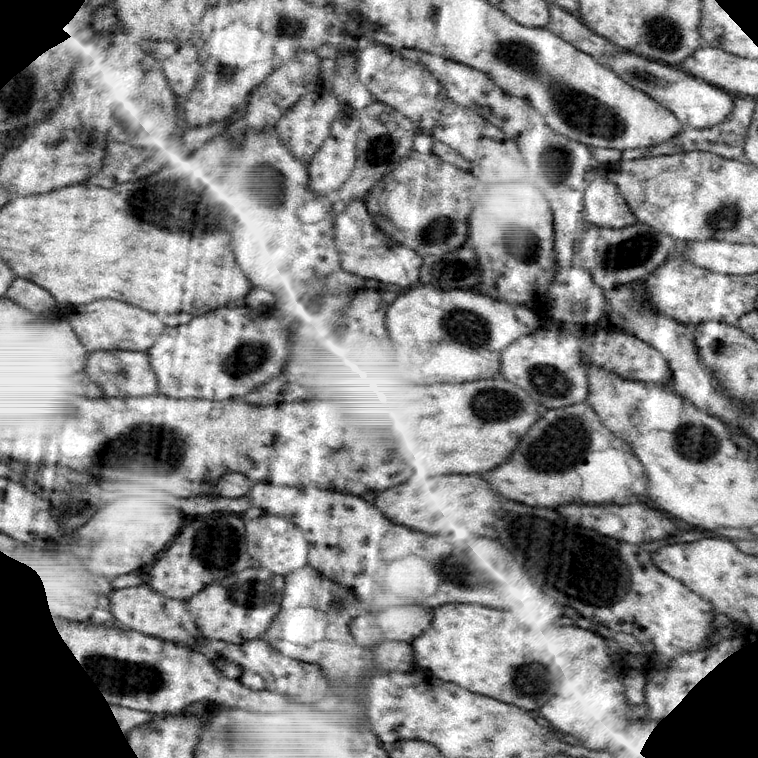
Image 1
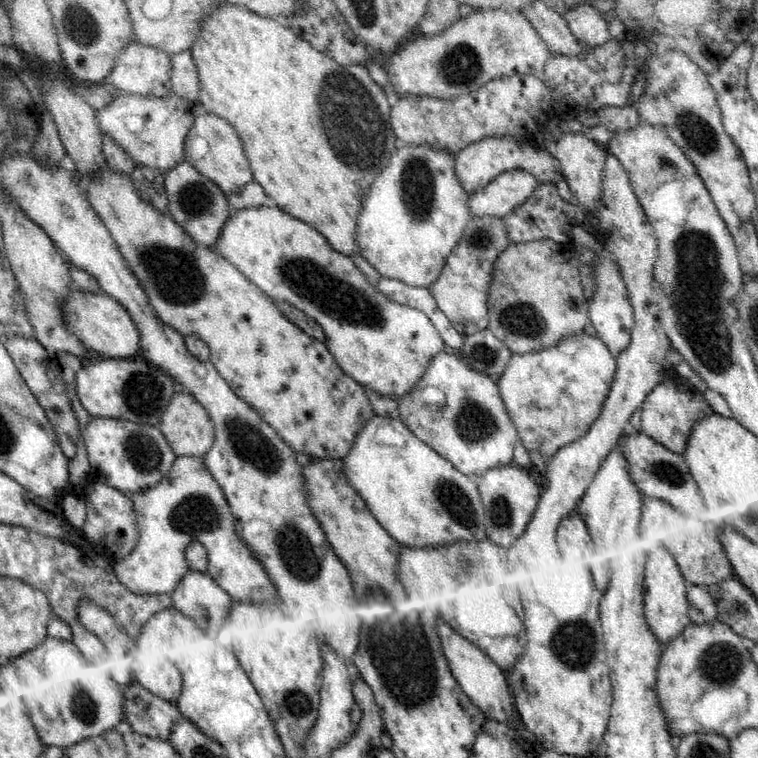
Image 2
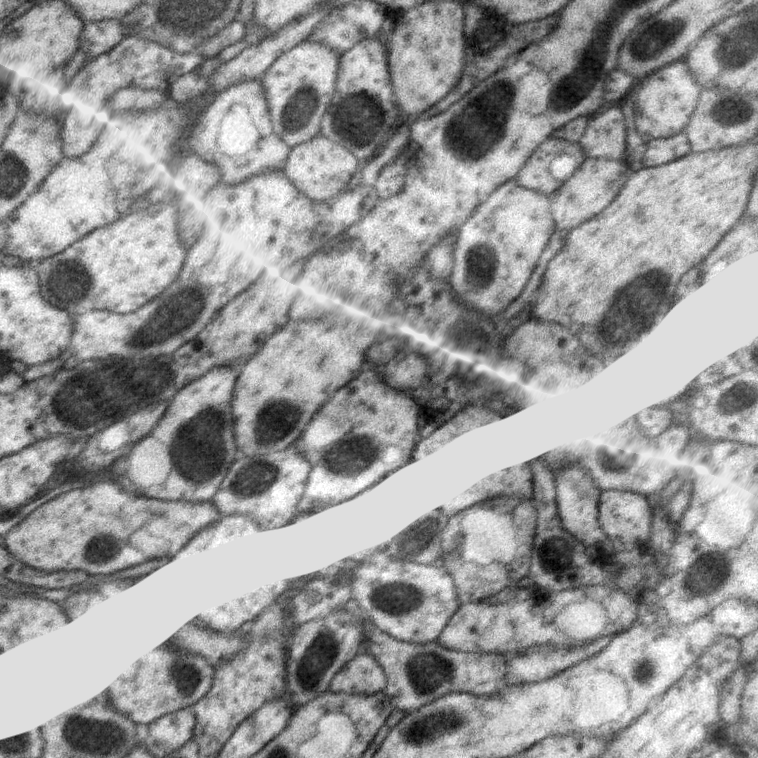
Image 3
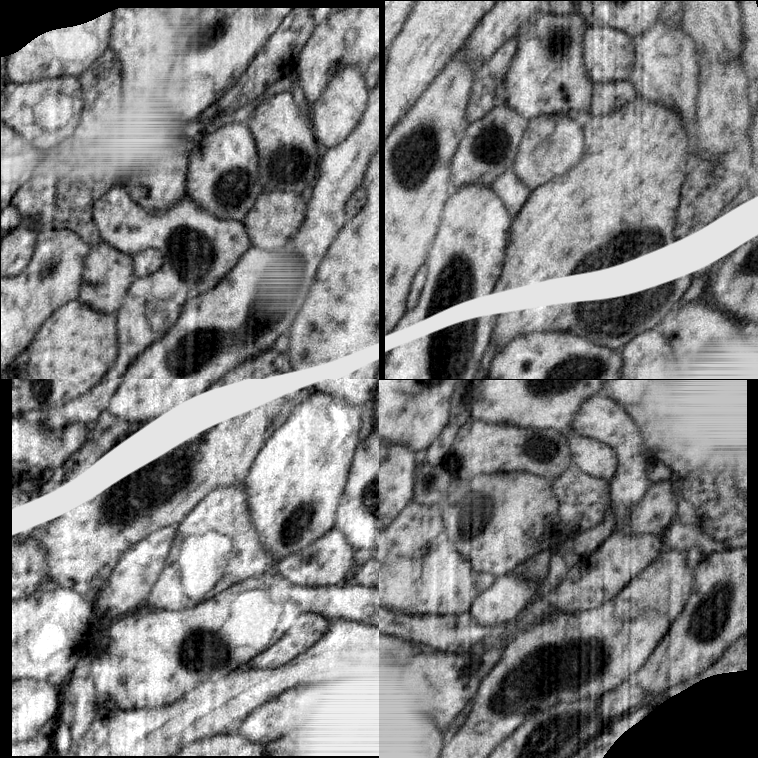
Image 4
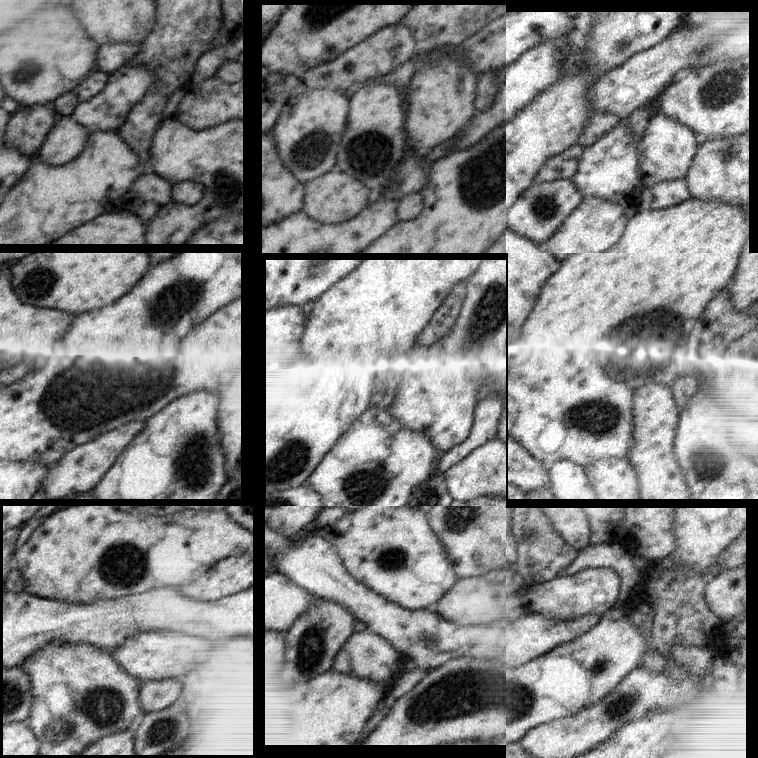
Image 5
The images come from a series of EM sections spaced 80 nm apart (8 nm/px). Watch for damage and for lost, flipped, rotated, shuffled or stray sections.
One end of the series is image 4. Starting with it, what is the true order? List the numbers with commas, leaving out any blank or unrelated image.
4, 2, 5, 1, 3

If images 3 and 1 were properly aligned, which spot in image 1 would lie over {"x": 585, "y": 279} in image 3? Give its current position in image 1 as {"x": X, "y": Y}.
{"x": 178, "y": 267}

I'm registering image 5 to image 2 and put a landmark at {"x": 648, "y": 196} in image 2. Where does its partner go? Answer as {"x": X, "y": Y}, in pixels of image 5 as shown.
{"x": 561, "y": 655}

